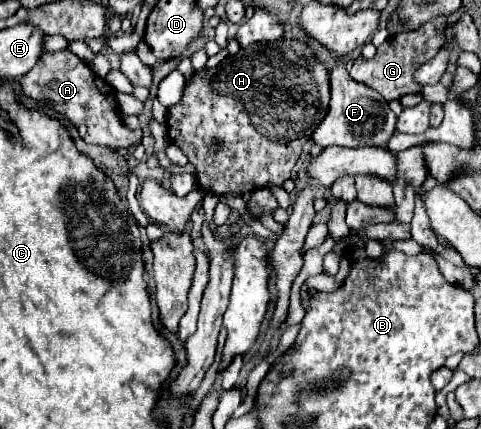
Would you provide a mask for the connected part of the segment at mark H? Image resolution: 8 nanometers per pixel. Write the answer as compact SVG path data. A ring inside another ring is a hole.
M282 38L282 40L276 40L276 42L258 42L258 44L250 44L248 48L240 48L240 52L236 56L226 56L218 64L216 70L202 70L202 72L194 74L194 80L190 84L186 84L186 92L184 92L182 102L168 110L168 136L178 148L184 150L184 154L190 158L190 162L198 168L198 184L200 184L200 188L204 188L204 190L208 190L212 194L226 194L226 192L244 194L244 192L264 188L268 184L282 186L290 178L296 160L300 158L302 146L310 140L316 126L328 114L328 106L330 106L330 74L324 68L324 64L314 56L312 48L304 40Z

